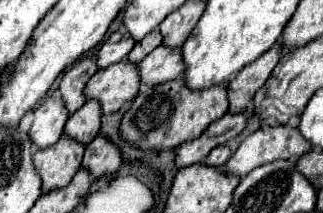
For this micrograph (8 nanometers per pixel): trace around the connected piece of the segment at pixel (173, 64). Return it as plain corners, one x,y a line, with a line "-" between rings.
164,45
148,53
142,63
138,63
140,81
146,85
160,85
172,81
180,75
184,63
180,63
180,49
168,49

